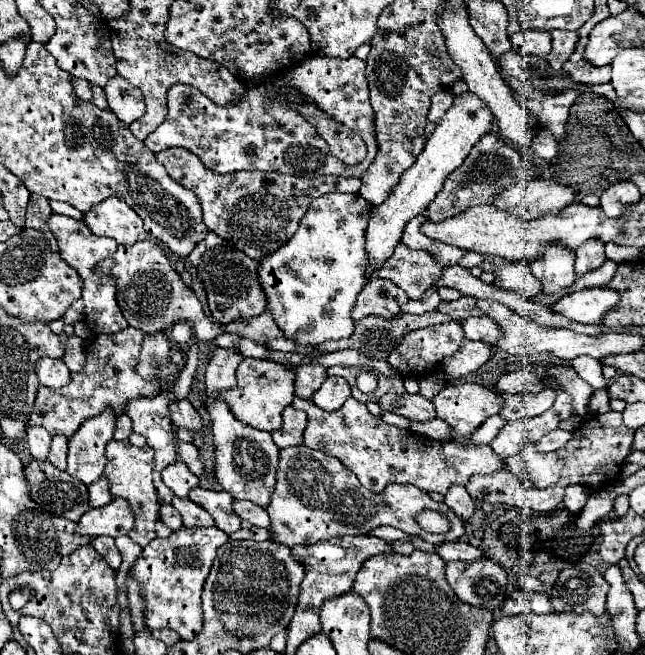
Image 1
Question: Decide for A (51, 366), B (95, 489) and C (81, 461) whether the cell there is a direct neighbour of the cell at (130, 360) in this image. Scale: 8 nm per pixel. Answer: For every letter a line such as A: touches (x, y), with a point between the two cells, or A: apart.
A: touches (57, 388)
B: apart
C: touches (93, 416)

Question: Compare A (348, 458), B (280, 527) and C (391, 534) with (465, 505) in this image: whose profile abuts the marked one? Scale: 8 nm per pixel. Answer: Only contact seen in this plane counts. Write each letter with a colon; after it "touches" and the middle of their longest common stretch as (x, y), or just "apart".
A: touches (453, 484)
B: touches (453, 512)
C: apart

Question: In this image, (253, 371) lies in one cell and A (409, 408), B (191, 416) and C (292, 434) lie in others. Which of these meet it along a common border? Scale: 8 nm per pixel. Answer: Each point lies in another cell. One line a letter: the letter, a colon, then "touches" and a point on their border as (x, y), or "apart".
A: apart
B: apart
C: touches (282, 418)

